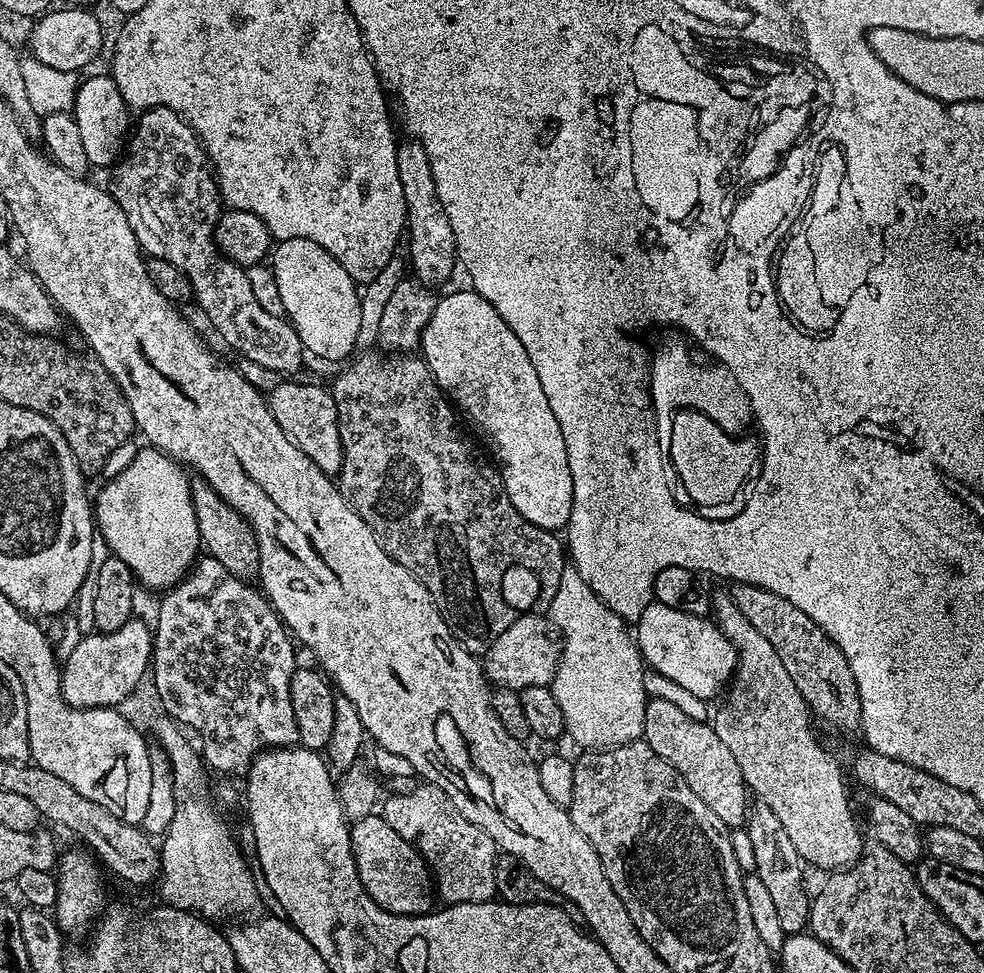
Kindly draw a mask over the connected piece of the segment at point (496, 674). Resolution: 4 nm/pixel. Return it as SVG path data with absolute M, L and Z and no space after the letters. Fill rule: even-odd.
M529 614L518 618L518 622L510 626L510 630L494 638L492 645L482 654L482 667L485 677L496 688L512 688L518 693L530 686L547 688L556 676L560 650L561 645L549 621L543 615Z

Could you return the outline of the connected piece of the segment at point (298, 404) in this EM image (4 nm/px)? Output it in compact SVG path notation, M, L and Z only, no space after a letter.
M290 378L285 380L288 380L285 384L284 381L275 384L266 396L274 422L282 426L285 434L304 451L306 458L314 462L314 466L318 466L318 470L335 477L344 461L344 447L338 410L334 406L331 391L327 387L319 388L316 384L298 384L290 381L293 380Z

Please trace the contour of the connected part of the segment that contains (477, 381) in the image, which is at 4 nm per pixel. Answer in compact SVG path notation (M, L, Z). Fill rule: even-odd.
M475 290L441 295L436 301L434 314L430 314L430 322L426 322L419 351L445 396L463 415L465 412L492 443L492 452L496 455L494 460L514 510L518 510L526 522L547 532L559 533L567 529L574 491L562 426L558 426L554 410L550 410L550 402L542 390L534 362L530 362L530 354L526 354L526 346L522 346L522 342L518 342L518 334L502 322L502 314L498 314L498 310L494 310L494 306L490 306L490 302Z

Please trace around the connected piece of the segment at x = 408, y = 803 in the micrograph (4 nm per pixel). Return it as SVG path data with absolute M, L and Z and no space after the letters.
M424 782L410 792L389 795L382 815L403 840L420 851L432 874L435 891L449 904L487 904L496 896L496 844L450 798L433 784Z

